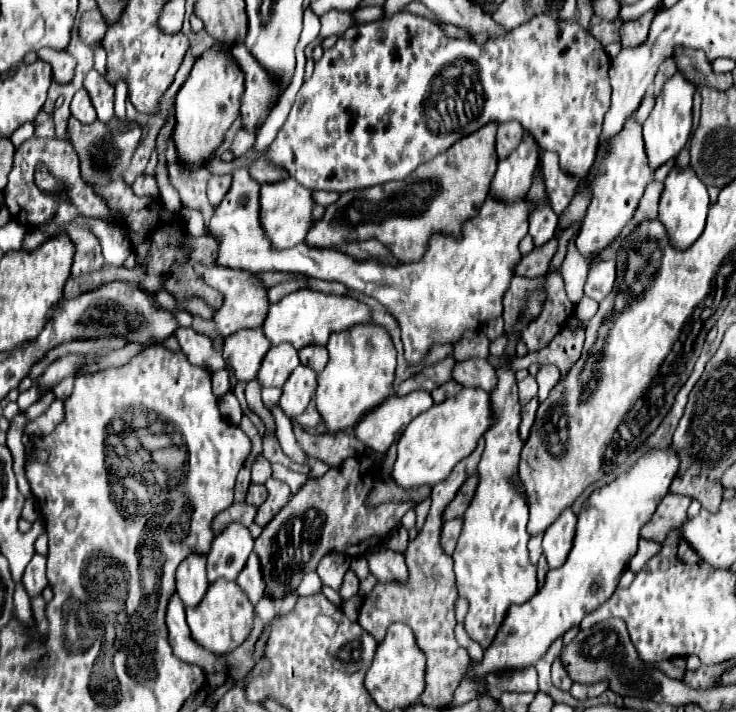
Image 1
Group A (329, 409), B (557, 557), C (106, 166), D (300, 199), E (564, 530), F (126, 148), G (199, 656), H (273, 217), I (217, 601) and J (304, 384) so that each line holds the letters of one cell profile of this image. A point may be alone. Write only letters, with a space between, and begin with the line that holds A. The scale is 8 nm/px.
A
B E
C F
D H
G
I
J

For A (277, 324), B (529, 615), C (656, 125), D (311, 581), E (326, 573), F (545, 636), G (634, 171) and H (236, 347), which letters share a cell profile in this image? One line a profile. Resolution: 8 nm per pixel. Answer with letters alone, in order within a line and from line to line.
A
B F
C
D
E
G
H

